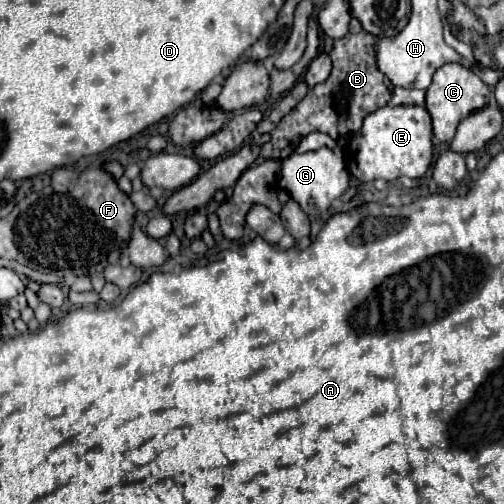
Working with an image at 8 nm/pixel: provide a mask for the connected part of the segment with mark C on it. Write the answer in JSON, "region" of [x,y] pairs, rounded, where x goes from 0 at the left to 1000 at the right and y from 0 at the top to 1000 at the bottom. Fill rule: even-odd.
{"region":[[[883,127],[875,131],[863,151],[859,151],[859,167],[847,175],[843,187],[843,202],[847,202],[847,222],[855,226],[859,238],[859,270],[875,282],[891,282],[903,270],[907,246],[927,234],[938,218],[958,214],[970,198],[962,190],[974,190],[970,171],[931,135],[915,131],[915,127]]]}

